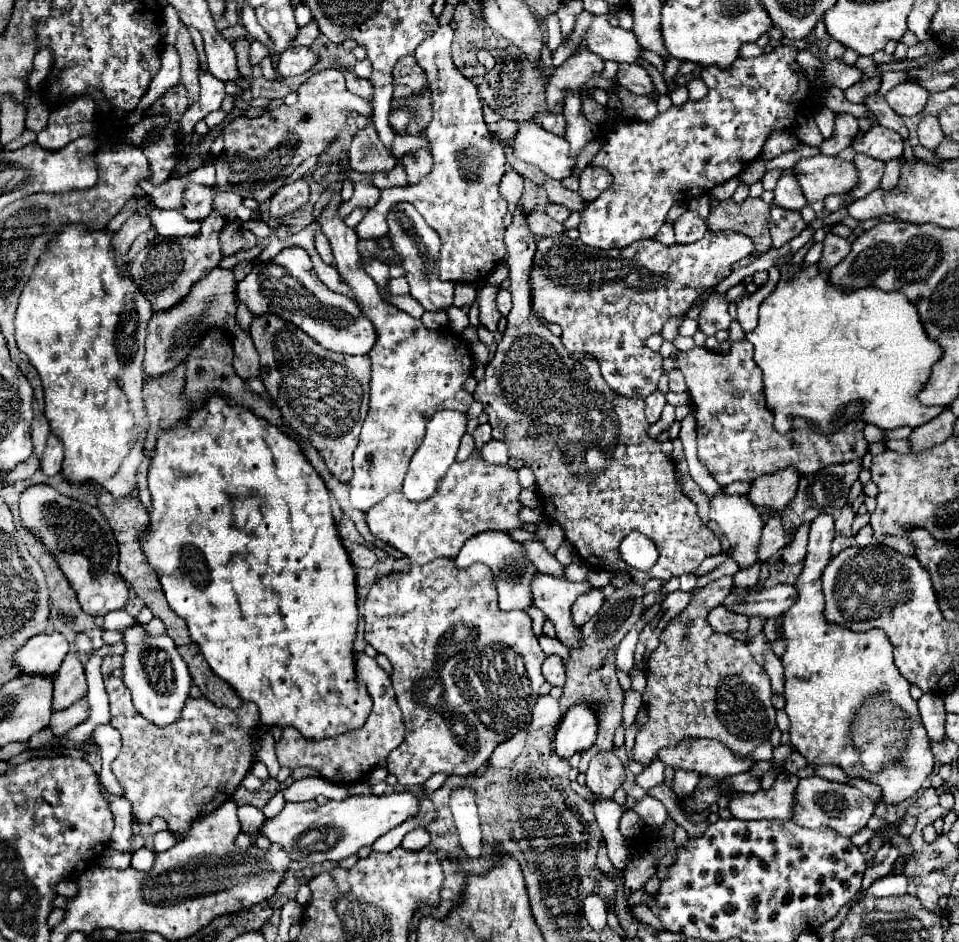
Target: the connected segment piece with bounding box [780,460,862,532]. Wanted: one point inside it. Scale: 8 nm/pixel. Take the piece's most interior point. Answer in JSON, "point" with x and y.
{"point":[825,491]}

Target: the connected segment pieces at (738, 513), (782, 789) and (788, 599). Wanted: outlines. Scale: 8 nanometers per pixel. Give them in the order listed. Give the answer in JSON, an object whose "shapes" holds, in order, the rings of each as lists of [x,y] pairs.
{"shapes":[[[[718,494],[710,500],[710,520],[714,520],[720,530],[724,532],[724,536],[728,538],[732,552],[730,556],[738,562],[740,570],[750,568],[758,562],[758,544],[760,544],[760,534],[764,528],[764,522],[760,520],[760,512],[756,510],[754,504],[748,502],[748,498],[744,496],[726,496],[726,494]]],[[[782,772],[770,790],[758,790],[754,794],[738,792],[730,796],[728,810],[740,820],[762,820],[762,818],[792,818],[792,800],[796,792],[798,776]]],[[[788,584],[764,588],[744,598],[728,594],[724,600],[724,606],[734,612],[740,612],[744,616],[764,616],[764,618],[780,616],[792,604],[794,604],[794,586],[788,586]]]]}

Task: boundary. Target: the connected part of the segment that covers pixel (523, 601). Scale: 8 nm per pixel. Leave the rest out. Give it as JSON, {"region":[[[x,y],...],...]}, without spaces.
{"region":[[[482,532],[480,536],[468,538],[468,544],[464,544],[460,556],[456,556],[454,562],[458,568],[468,568],[470,564],[476,562],[486,564],[494,572],[496,582],[500,584],[502,610],[512,610],[512,608],[524,610],[532,602],[530,580],[536,574],[536,568],[532,568],[532,564],[524,560],[524,552],[520,550],[518,542],[514,542],[506,532]]]}

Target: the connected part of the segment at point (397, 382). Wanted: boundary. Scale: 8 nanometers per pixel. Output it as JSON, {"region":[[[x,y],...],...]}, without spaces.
{"region":[[[334,196],[330,200],[330,204],[324,208],[324,212],[320,216],[322,232],[330,240],[334,260],[336,260],[336,268],[338,268],[342,280],[352,288],[356,304],[360,306],[364,316],[368,316],[368,320],[372,320],[372,324],[376,328],[376,344],[368,352],[368,358],[370,358],[370,364],[372,364],[370,410],[368,410],[368,416],[362,424],[360,442],[358,442],[358,448],[354,452],[354,476],[350,480],[350,502],[352,502],[352,506],[362,510],[362,512],[368,512],[374,504],[384,500],[384,496],[402,490],[402,482],[404,482],[404,476],[406,476],[408,462],[410,462],[412,454],[416,452],[416,448],[420,446],[422,438],[424,438],[428,420],[440,410],[468,412],[468,408],[472,404],[472,394],[468,390],[464,390],[464,382],[472,376],[474,360],[472,360],[468,344],[458,334],[448,332],[448,330],[428,330],[428,328],[424,328],[422,320],[416,320],[416,318],[408,316],[406,312],[398,310],[394,304],[382,300],[376,282],[366,274],[364,260],[362,260],[360,252],[356,250],[356,242],[358,242],[356,232],[352,228],[348,228],[336,214],[340,202],[342,202],[340,196]]]}

